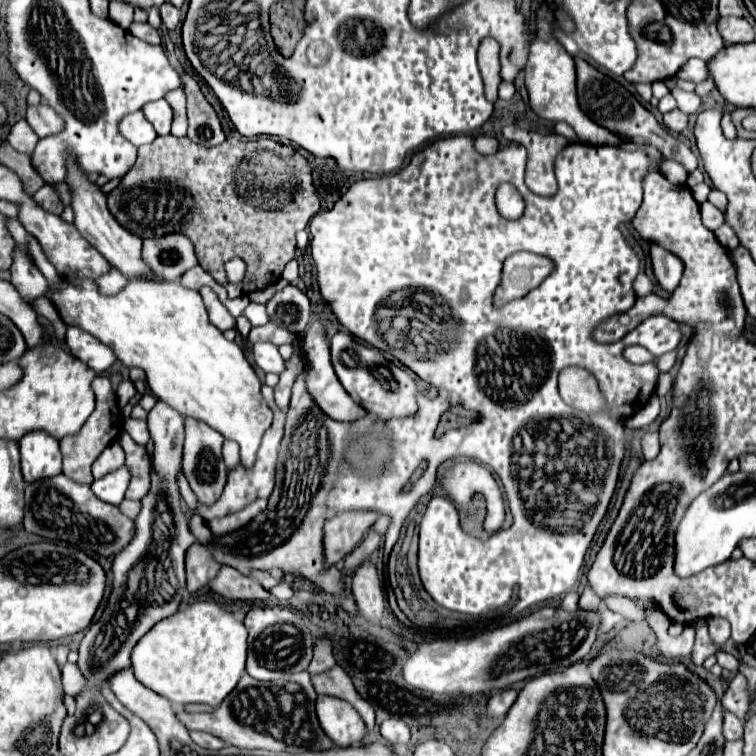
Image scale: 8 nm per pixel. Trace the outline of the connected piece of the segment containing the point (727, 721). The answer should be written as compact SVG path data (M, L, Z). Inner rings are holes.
M724 712L724 726L722 726L722 734L726 740L738 740L743 736L743 722L732 712Z

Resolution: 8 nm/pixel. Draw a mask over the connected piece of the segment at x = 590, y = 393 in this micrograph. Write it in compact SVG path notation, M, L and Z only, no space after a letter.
M564 368L560 372L560 396L582 412L596 412L604 404L594 376L582 368Z

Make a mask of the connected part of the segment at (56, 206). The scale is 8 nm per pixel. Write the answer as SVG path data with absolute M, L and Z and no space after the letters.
M44 184L32 198L36 198L36 202L44 210L48 210L52 214L62 214L62 210L64 210L64 204L62 204L62 200L60 200L54 184Z

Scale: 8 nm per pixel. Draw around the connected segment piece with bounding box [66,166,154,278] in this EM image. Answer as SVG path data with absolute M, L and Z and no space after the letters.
M70 166L70 172L68 172L68 180L66 180L72 188L72 208L74 208L74 224L78 228L78 232L112 264L116 266L118 270L122 270L128 278L134 278L134 276L148 276L148 274L154 274L140 258L140 248L142 248L142 240L136 238L134 234L130 234L128 230L124 230L114 218L112 214L108 212L108 206L106 206L106 196L98 190L96 184L88 182L86 180L86 174L82 174L80 170L76 170L76 166Z

